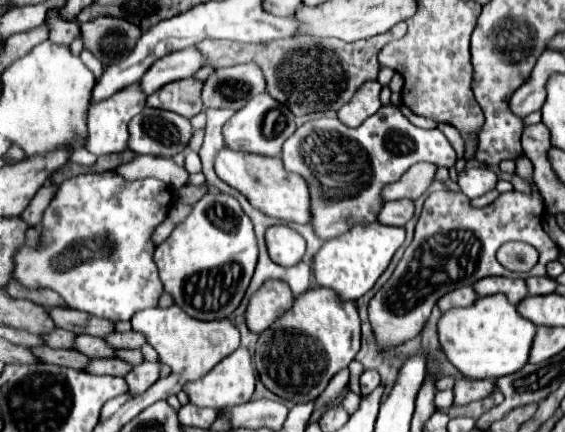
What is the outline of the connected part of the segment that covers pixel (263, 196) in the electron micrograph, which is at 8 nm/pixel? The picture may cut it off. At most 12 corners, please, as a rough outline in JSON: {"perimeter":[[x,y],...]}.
{"perimeter":[[223,148],[217,176],[253,208],[306,241],[311,266],[323,242],[311,228],[309,190],[281,158]]}

